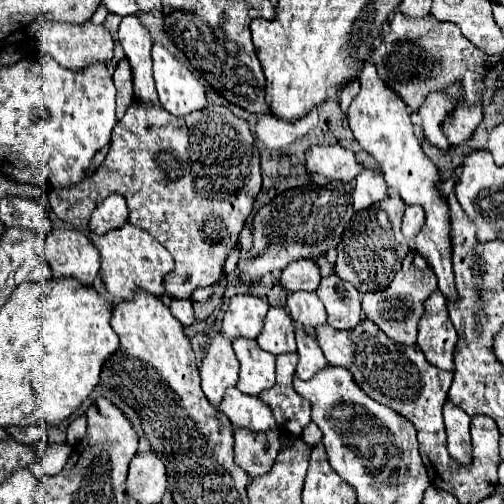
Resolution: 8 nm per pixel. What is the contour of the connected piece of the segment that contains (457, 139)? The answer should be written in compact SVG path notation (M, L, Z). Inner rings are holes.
M483 104L459 106L455 110L451 124L447 124L447 138L451 140L451 144L461 146L463 142L467 142L473 136L473 132L481 124L481 120L483 120Z

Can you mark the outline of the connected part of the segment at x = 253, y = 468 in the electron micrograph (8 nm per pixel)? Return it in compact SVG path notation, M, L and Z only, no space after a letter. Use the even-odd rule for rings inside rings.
M237 428L235 430L235 462L249 472L251 478L267 474L275 464L275 458L281 450L279 430L251 432Z

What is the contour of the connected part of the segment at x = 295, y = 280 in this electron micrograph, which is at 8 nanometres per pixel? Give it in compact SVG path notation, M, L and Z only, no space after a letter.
M297 260L291 262L281 276L281 288L285 292L297 292L297 290L305 290L305 292L315 292L317 286L321 282L319 276L319 268L315 268L313 260Z

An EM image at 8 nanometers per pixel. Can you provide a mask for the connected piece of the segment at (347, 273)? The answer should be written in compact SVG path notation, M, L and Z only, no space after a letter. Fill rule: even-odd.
M387 196L379 204L361 210L351 220L351 230L347 230L337 246L337 276L351 282L359 292L377 292L385 290L395 272L399 272L403 258L407 256L409 242L401 234L401 218L405 204L399 196Z

